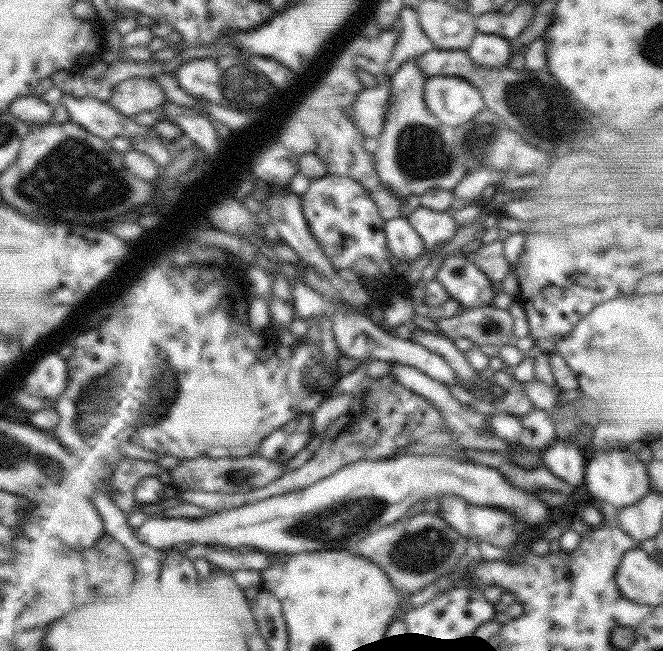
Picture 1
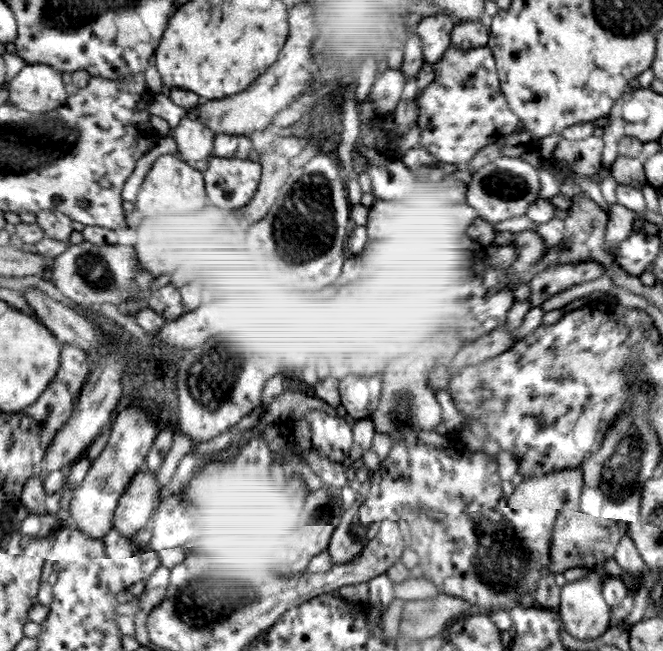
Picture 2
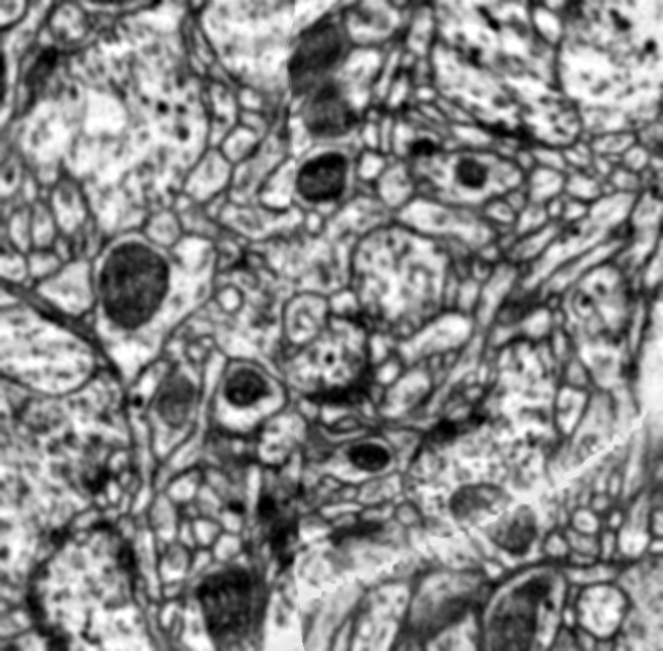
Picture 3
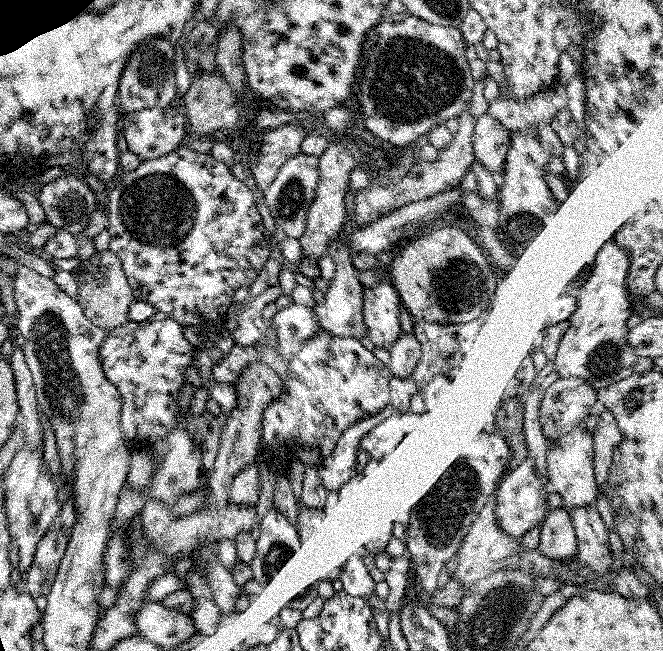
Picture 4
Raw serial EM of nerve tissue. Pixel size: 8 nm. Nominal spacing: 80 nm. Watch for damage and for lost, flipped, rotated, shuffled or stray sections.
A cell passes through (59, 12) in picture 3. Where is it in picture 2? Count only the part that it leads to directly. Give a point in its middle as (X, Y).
(39, 90)

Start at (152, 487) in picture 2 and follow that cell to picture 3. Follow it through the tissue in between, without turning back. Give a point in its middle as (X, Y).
(165, 516)

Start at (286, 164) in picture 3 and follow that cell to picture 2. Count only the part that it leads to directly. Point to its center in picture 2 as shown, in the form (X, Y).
(231, 181)

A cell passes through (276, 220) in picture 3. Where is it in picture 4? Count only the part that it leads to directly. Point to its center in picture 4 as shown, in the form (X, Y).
(446, 487)

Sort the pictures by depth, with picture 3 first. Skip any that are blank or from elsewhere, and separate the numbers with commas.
3, 1, 4, 2

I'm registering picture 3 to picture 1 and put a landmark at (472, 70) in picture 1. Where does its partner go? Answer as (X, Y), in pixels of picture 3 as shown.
(256, 167)

